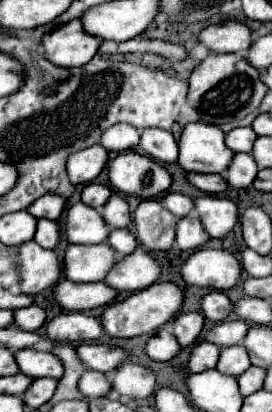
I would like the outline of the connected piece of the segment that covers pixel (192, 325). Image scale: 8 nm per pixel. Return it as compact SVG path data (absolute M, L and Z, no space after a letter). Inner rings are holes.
M198 312L180 314L180 316L172 322L174 336L176 336L176 340L178 340L178 344L180 344L182 348L194 346L194 342L198 340L198 336L200 336L200 332L202 332L202 326L204 326L204 316L198 314Z

